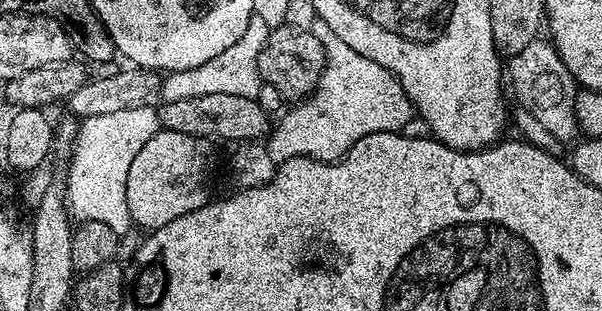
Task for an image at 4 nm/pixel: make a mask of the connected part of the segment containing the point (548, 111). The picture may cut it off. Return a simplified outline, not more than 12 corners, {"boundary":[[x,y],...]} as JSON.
{"boundary":[[548,38],[507,63],[520,108],[557,140],[578,136],[579,84]]}

